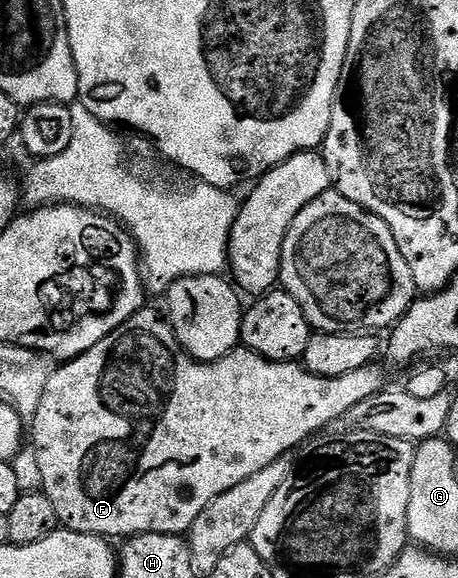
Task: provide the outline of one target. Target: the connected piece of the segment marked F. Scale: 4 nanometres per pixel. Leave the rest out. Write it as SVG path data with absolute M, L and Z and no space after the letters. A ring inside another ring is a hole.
M146 306L140 312L136 312L123 326L119 326L103 342L91 346L82 356L74 360L62 363L53 368L53 374L47 382L47 390L43 390L43 398L39 400L39 410L33 415L31 427L33 427L32 451L39 458L39 470L43 474L40 491L51 498L51 506L55 506L57 523L62 529L70 532L82 532L88 536L100 536L102 538L128 538L130 536L142 536L143 534L163 534L164 536L181 536L188 533L190 526L219 498L219 494L227 494L231 486L239 486L251 474L263 470L263 466L271 466L279 458L289 456L292 448L300 449L306 442L312 441L316 432L325 432L335 418L343 418L351 406L359 406L359 402L367 402L377 392L386 387L385 376L377 369L376 363L363 366L359 370L351 370L351 374L339 374L339 378L327 378L305 369L304 363L273 362L264 360L259 354L255 354L250 348L238 346L210 364L202 364L187 355L181 348L181 343L175 338L173 327L168 319L157 312L152 312L152 307ZM173 364L173 389L169 392L169 367Z

